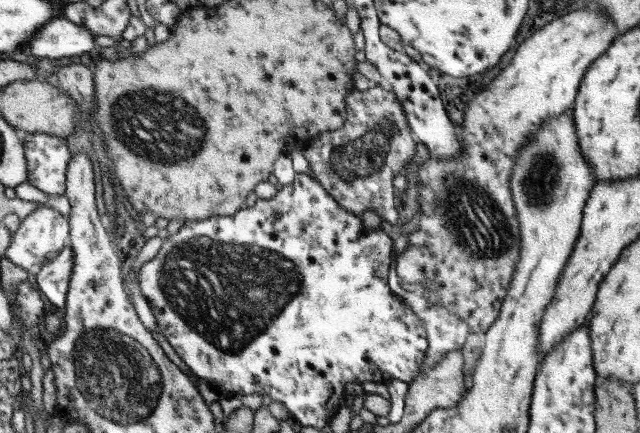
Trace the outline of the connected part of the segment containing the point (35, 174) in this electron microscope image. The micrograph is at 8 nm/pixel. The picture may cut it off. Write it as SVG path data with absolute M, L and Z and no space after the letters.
M25 132L19 137L27 163L26 181L45 194L64 194L66 166L70 160L65 139Z

